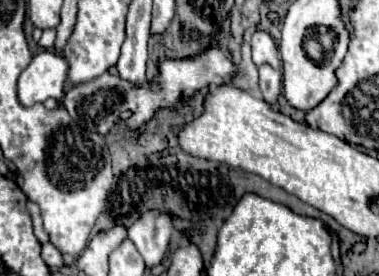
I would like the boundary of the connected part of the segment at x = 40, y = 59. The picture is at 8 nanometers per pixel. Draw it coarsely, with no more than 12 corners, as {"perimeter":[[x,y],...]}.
{"perimeter":[[33,56],[17,92],[23,106],[63,98],[69,62]]}

